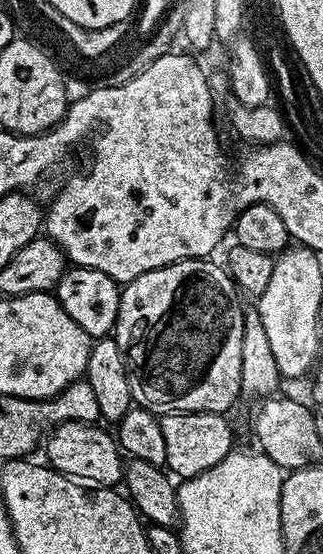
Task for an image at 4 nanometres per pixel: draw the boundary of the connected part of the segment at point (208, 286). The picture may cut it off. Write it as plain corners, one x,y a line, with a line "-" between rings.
209,258
185,259
179,263
173,263
160,269
152,269
121,288
120,309
118,320
114,326
112,335
118,340
122,355
126,359
126,372
128,373
128,385
134,398
134,403
139,407
153,411
155,415
177,415
180,411
217,411
229,412
233,405
242,395
242,382
240,381
240,349
244,345
244,303
241,303
240,292
230,277
230,272
225,266
218,267

